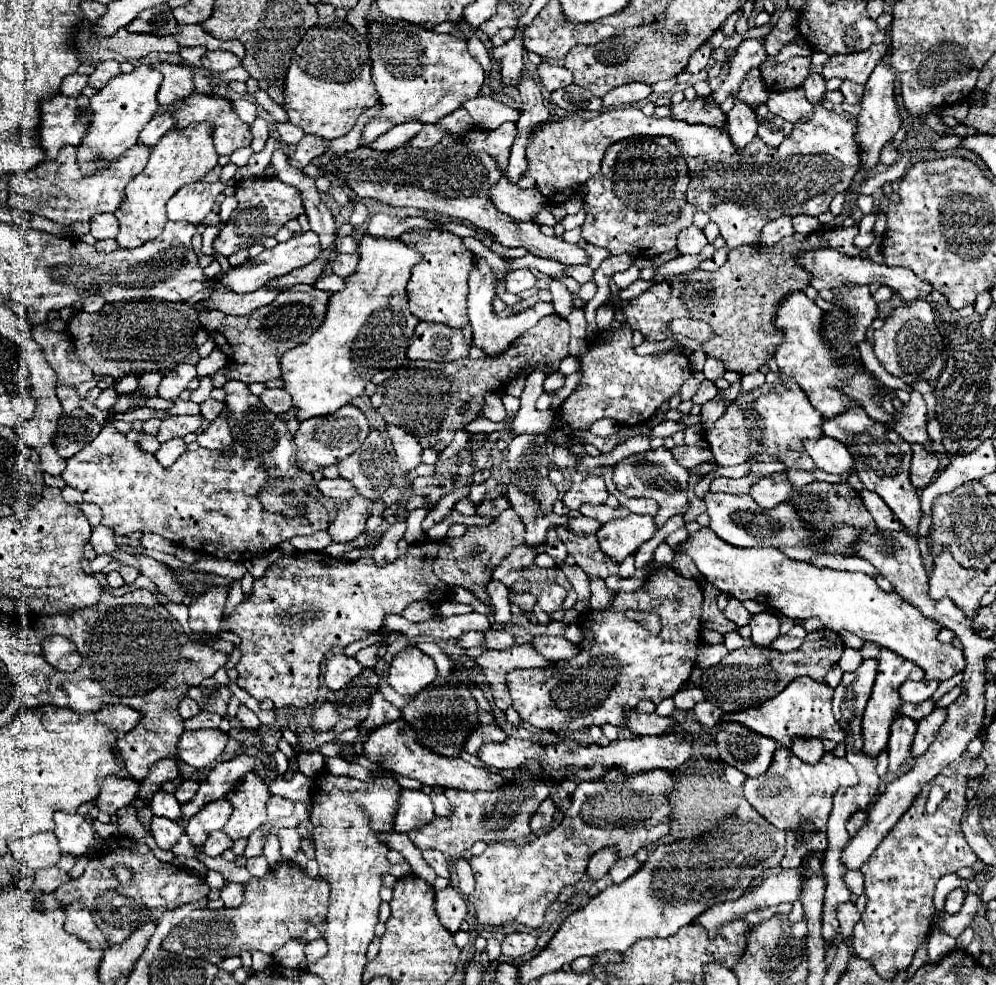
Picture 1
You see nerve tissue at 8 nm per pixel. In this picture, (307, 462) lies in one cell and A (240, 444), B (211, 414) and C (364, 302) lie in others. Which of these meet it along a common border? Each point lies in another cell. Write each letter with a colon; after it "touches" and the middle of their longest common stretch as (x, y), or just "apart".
A: touches (295, 457)
B: apart
C: touches (326, 413)

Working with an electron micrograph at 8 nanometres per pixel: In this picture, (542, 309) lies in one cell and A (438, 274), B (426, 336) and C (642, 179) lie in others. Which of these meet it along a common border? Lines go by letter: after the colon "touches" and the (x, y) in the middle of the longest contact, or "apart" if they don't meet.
A: touches (468, 292)
B: touches (472, 333)
C: apart

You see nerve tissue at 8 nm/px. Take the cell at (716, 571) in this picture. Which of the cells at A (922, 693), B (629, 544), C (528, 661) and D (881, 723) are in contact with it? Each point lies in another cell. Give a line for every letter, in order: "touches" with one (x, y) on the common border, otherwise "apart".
A: touches (932, 679)
B: apart
C: apart
D: touches (906, 659)

